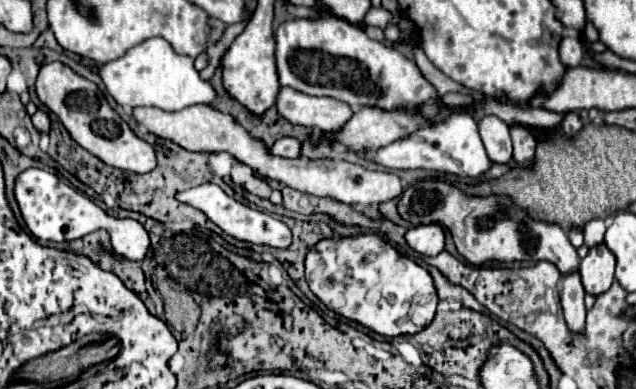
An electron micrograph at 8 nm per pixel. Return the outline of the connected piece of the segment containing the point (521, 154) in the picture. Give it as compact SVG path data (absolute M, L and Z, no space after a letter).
M522 126L510 128L510 134L512 134L512 144L514 144L516 164L522 168L524 164L532 164L532 156L536 154L536 136Z

